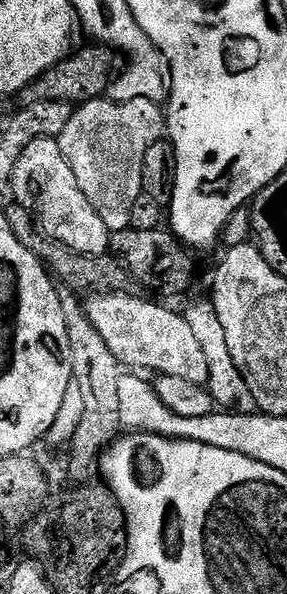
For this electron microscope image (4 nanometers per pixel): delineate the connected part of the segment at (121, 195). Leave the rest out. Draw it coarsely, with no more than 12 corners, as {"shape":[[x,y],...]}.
{"shape":[[148,99],[83,101],[56,138],[111,234],[130,228],[144,155]]}

